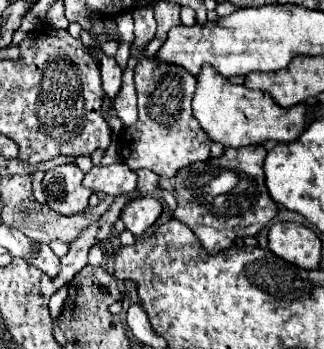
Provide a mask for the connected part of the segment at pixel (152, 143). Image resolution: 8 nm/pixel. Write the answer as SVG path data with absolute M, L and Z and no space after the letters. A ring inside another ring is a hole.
M148 58L148 60L138 62L134 70L134 80L136 80L136 92L138 92L138 122L124 130L122 162L128 164L130 170L148 168L162 178L174 178L176 170L186 168L188 164L198 162L198 160L208 160L212 142L200 128L198 120L192 116L192 106L190 106L194 90L196 90L196 78L180 66L168 66L168 64L156 66L154 60Z

